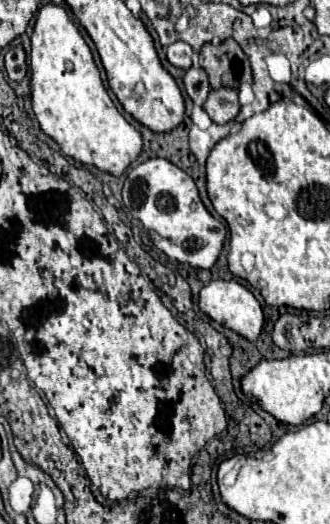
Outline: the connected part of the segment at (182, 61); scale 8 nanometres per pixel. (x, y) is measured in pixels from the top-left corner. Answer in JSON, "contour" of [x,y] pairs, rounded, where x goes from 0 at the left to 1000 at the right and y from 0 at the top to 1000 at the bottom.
{"contour":[[[527,80],[503,92],[503,111],[521,126],[564,134],[582,122],[582,92],[564,80]]]}

